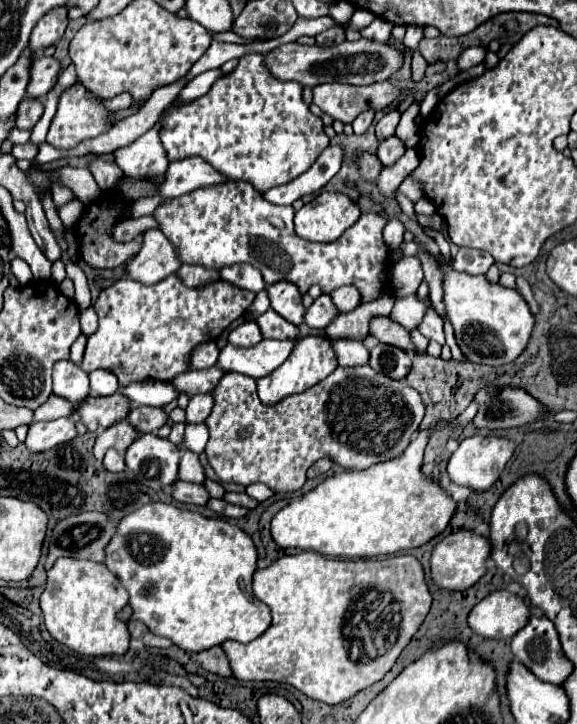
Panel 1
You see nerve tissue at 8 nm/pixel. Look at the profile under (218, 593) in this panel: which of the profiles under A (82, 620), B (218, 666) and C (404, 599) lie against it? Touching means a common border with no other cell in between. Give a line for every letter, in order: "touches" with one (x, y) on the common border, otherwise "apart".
A: touches (118, 580)
B: touches (208, 648)
C: touches (264, 604)

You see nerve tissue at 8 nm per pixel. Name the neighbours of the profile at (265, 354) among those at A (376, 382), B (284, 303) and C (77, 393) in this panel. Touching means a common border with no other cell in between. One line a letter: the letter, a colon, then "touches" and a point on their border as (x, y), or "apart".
A: touches (241, 373)
B: apart
C: apart

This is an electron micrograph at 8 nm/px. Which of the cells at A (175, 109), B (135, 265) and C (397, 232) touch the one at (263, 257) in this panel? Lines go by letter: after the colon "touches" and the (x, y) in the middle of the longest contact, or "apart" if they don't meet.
A: touches (247, 183)
B: touches (172, 244)
C: touches (383, 237)

